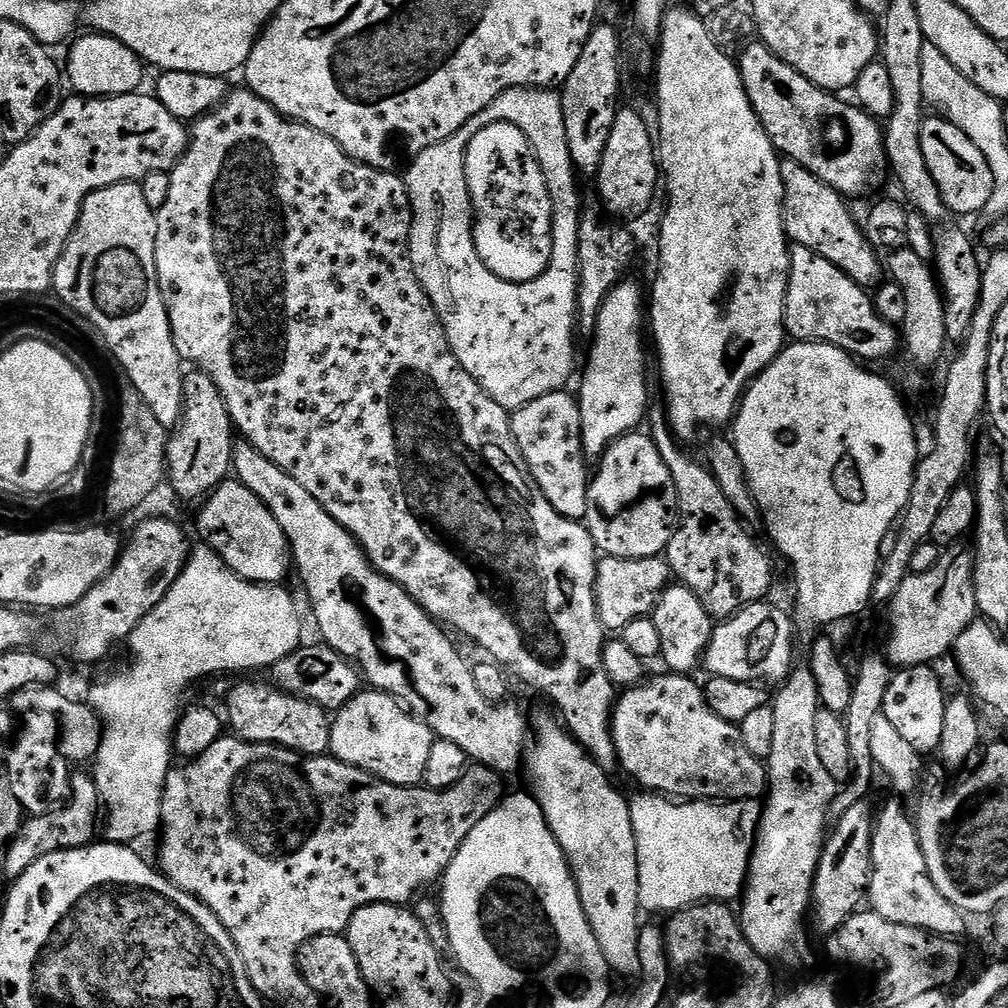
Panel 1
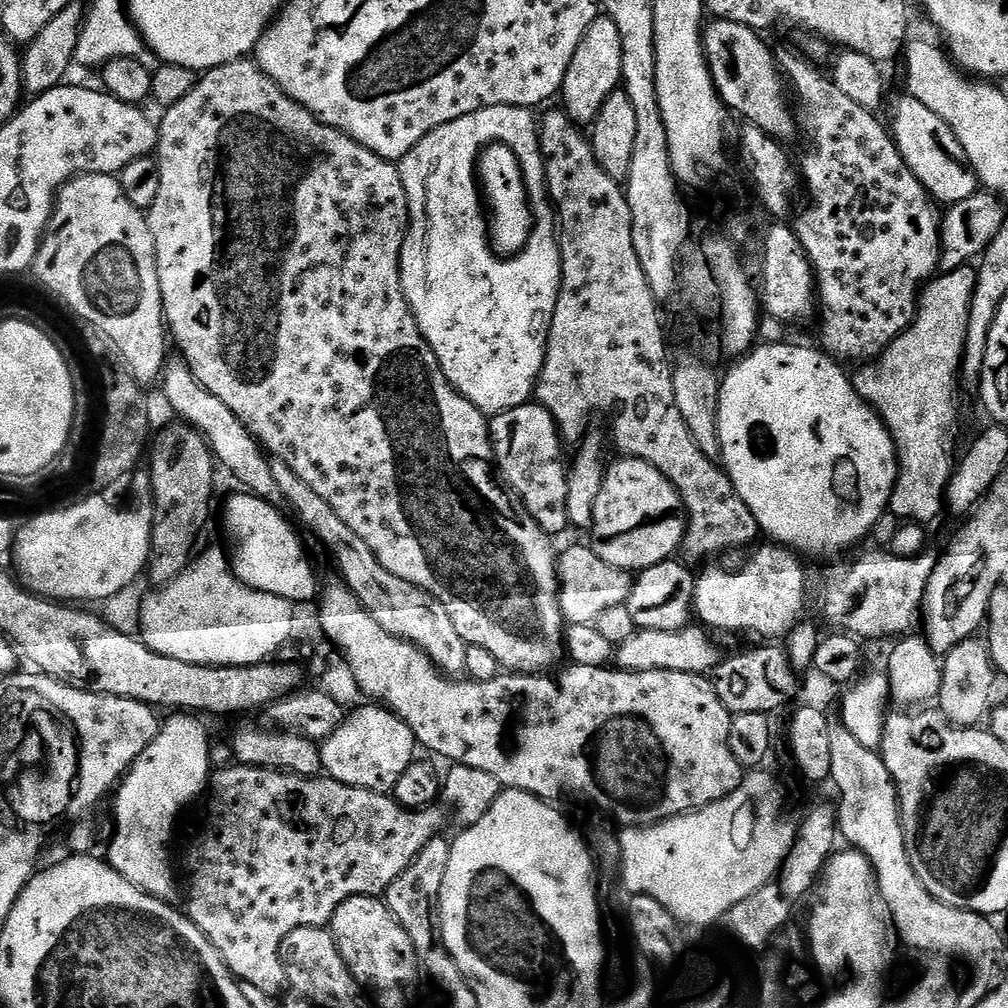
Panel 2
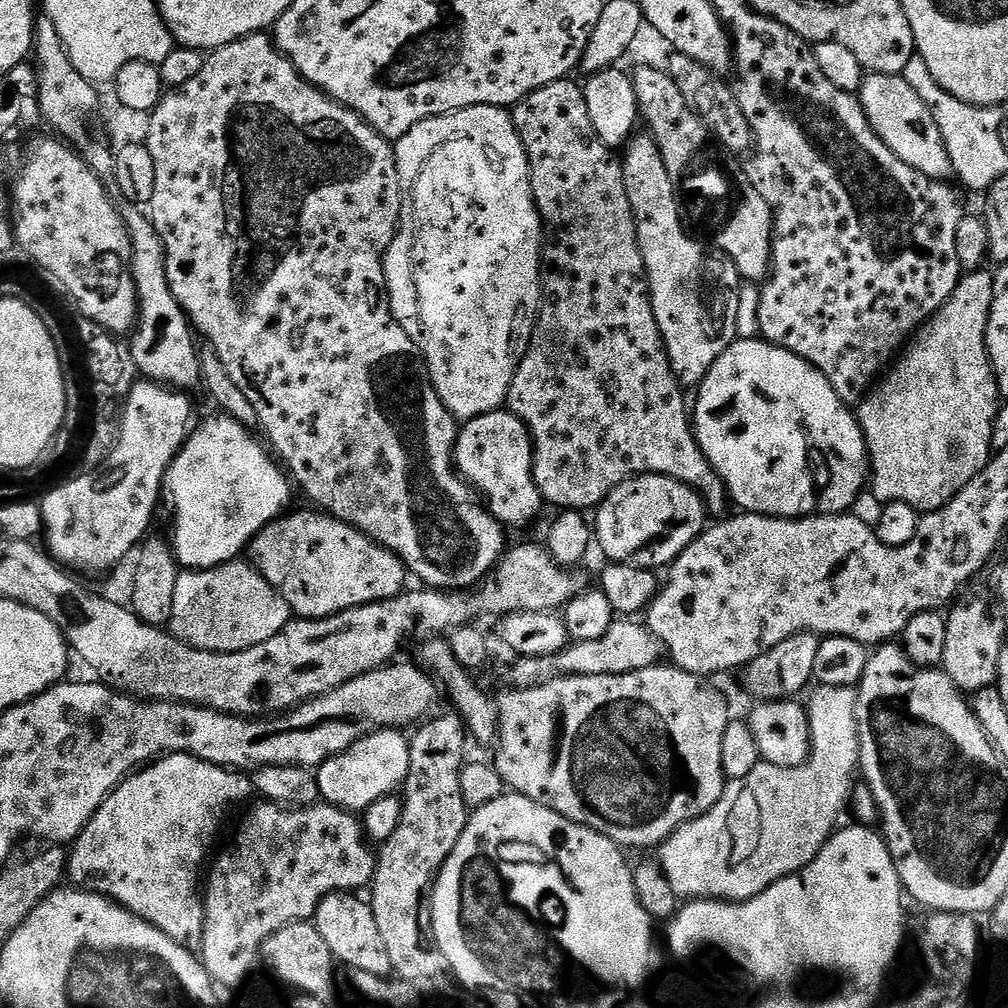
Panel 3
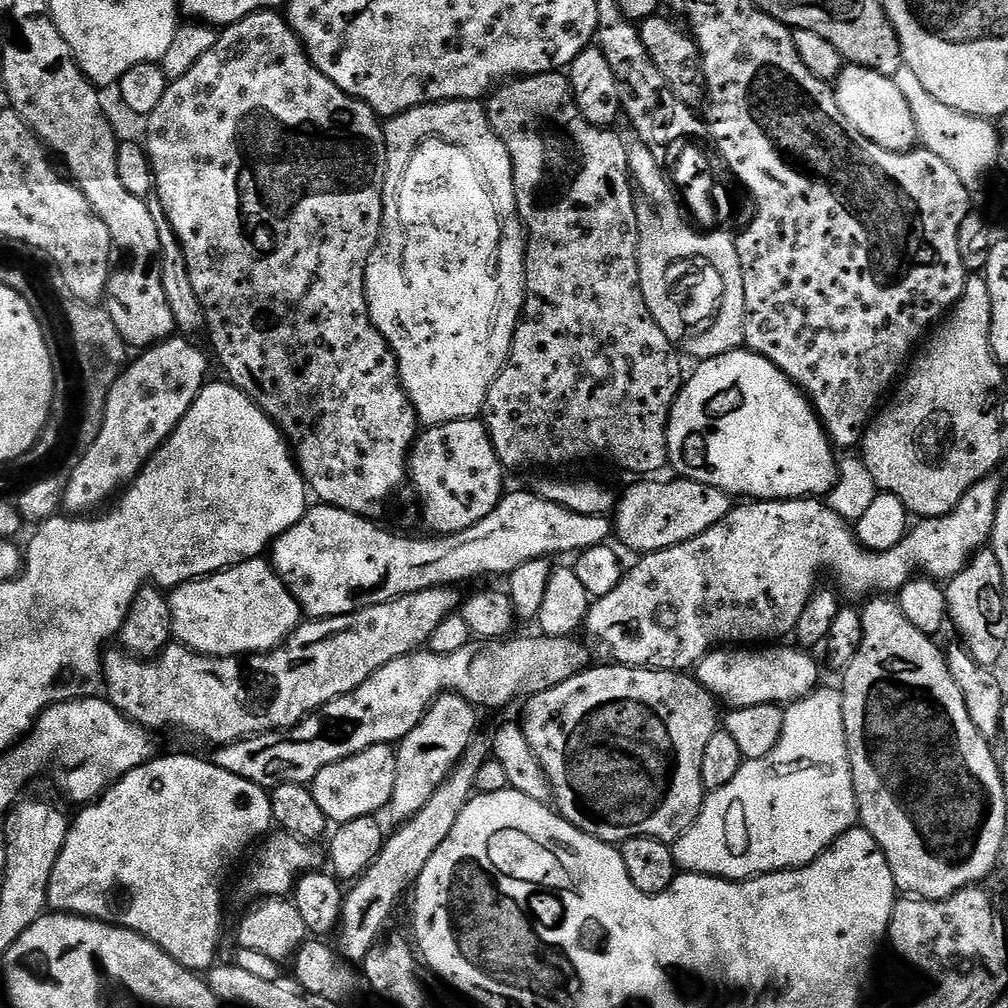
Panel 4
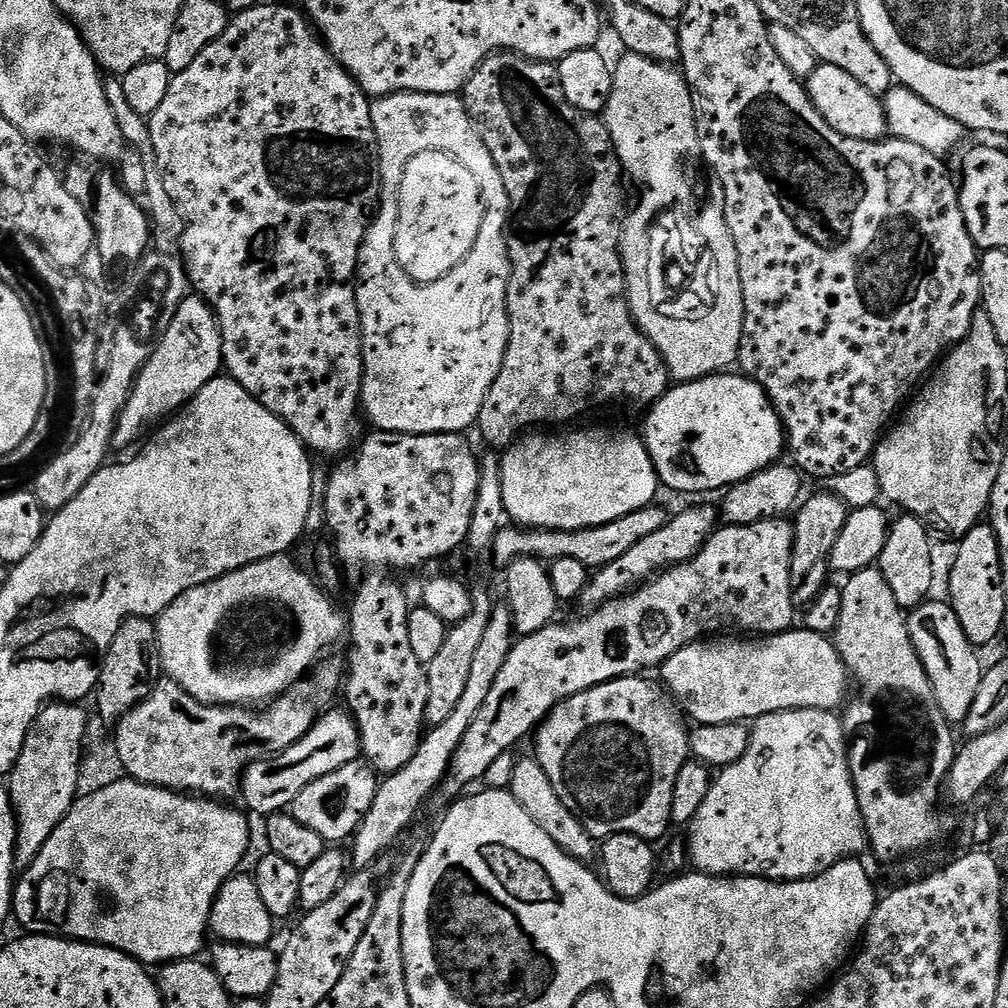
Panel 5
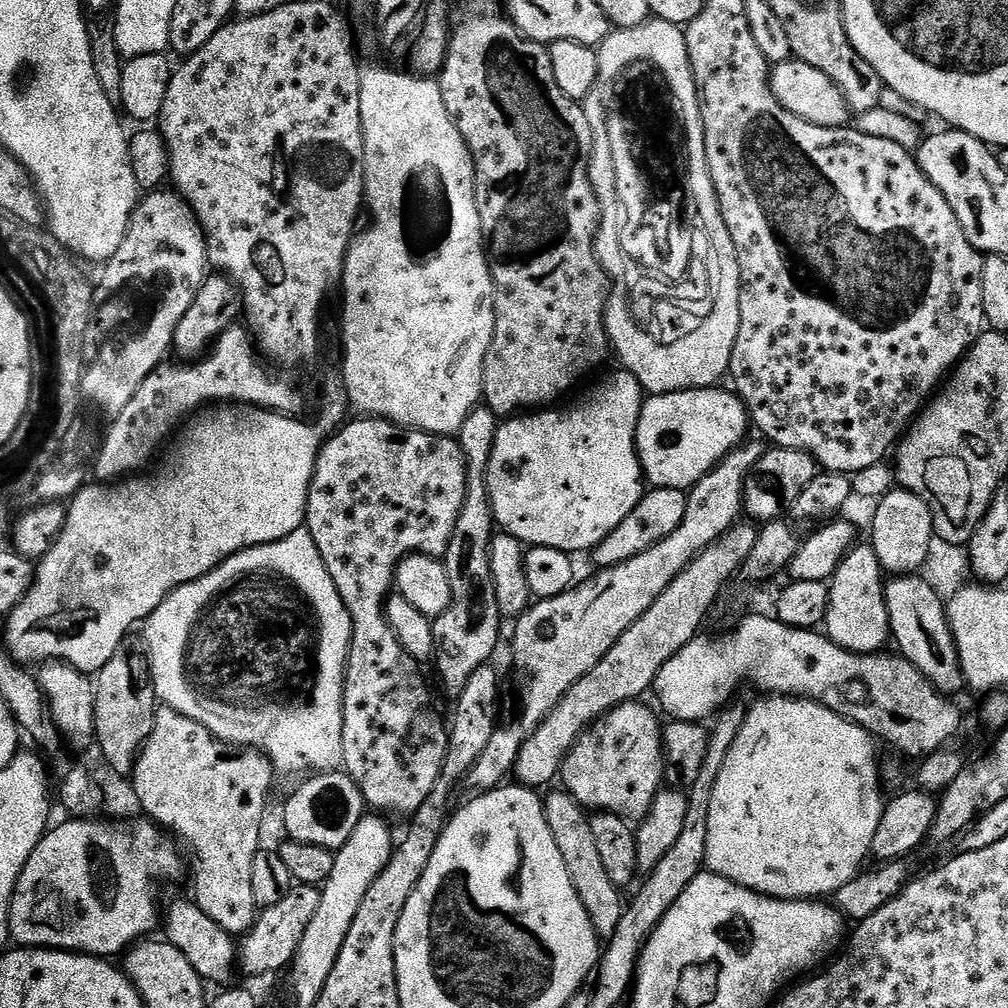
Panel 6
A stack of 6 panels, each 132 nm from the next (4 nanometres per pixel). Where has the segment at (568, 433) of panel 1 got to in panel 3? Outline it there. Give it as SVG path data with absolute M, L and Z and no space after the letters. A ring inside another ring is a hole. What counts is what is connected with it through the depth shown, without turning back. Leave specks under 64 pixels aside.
M497 410L467 421L456 434L454 463L457 472L482 494L488 511L501 526L528 524L542 509L540 491L532 478L532 440L528 437L528 428L512 412Z

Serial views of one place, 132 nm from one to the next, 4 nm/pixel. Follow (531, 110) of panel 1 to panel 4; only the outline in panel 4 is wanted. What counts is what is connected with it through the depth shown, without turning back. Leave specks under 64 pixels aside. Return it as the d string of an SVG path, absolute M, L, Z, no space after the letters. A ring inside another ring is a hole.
M446 100L443 104L423 104L420 108L411 108L408 112L391 117L384 124L384 140L390 140L392 148L396 148L398 138L412 138L412 136L414 138L422 136L422 138L416 140L418 146L422 146L422 142L430 142L431 140L450 142L451 147L461 147L464 156L466 156L464 160L468 160L468 168L464 168L464 172L454 172L452 174L452 178L454 178L452 180L452 248L444 248L444 280L412 280L404 261L403 243L387 244L387 242L381 242L374 246L374 250L366 262L364 289L366 290L366 302L368 303L368 313L372 319L372 325L380 331L382 338L391 346L392 353L396 355L398 370L400 371L400 385L404 388L413 410L416 411L417 421L424 426L435 426L455 420L470 420L479 417L484 410L484 395L488 393L490 386L496 381L498 374L504 369L504 365L508 363L508 356L512 352L512 339L516 333L516 328L520 324L520 314L524 310L524 297L526 295L524 291L524 245L526 243L526 233L516 209L512 159L504 143L500 141L500 136L490 126L488 113L483 103L475 100Z

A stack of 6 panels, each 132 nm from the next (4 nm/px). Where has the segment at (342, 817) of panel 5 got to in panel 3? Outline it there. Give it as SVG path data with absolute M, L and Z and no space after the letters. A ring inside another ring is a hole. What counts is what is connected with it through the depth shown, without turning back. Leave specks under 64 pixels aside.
M383 728L366 738L354 742L342 754L331 756L325 764L315 769L321 797L335 808L344 808L353 814L363 813L378 798L393 795L403 785L410 770L409 737L395 728Z

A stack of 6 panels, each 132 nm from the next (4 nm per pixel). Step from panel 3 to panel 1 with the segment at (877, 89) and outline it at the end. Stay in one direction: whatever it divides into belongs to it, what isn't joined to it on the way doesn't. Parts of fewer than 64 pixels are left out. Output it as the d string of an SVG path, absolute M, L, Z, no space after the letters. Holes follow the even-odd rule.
M943 118L925 119L920 137L926 164L930 166L930 174L934 174L934 182L938 182L938 188L942 190L949 213L957 212L960 216L983 213L986 202L990 202L994 194L994 174L990 174L990 162L982 158L982 150L978 150L958 126Z

